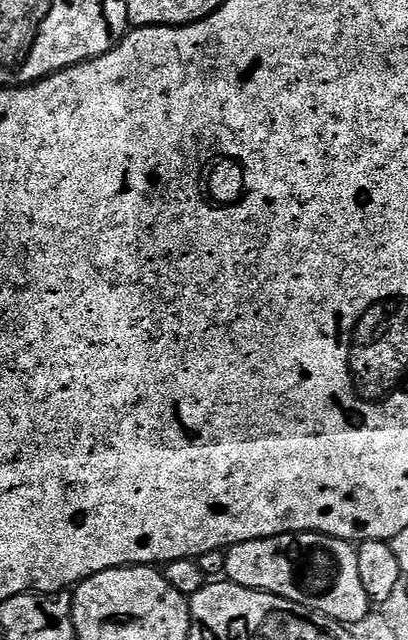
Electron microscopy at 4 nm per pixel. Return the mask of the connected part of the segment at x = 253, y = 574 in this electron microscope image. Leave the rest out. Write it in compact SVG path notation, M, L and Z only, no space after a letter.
M308 532L305 534L279 534L276 538L262 538L261 540L249 540L242 542L227 550L227 569L225 571L226 581L235 582L239 586L244 586L250 590L260 590L266 594L276 594L285 600L295 602L298 606L303 606L306 610L313 610L317 614L323 614L330 618L332 622L341 622L350 624L357 620L365 620L365 616L372 613L373 603L365 592L365 584L361 584L361 572L357 572L357 549L352 543L341 540L340 538L331 538L327 534L316 534Z

